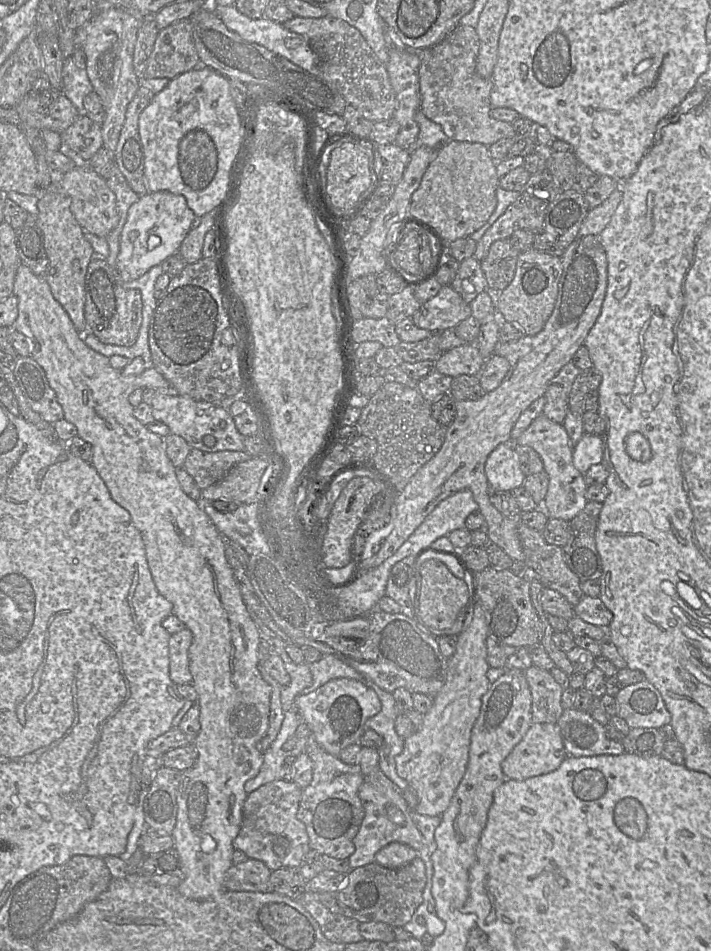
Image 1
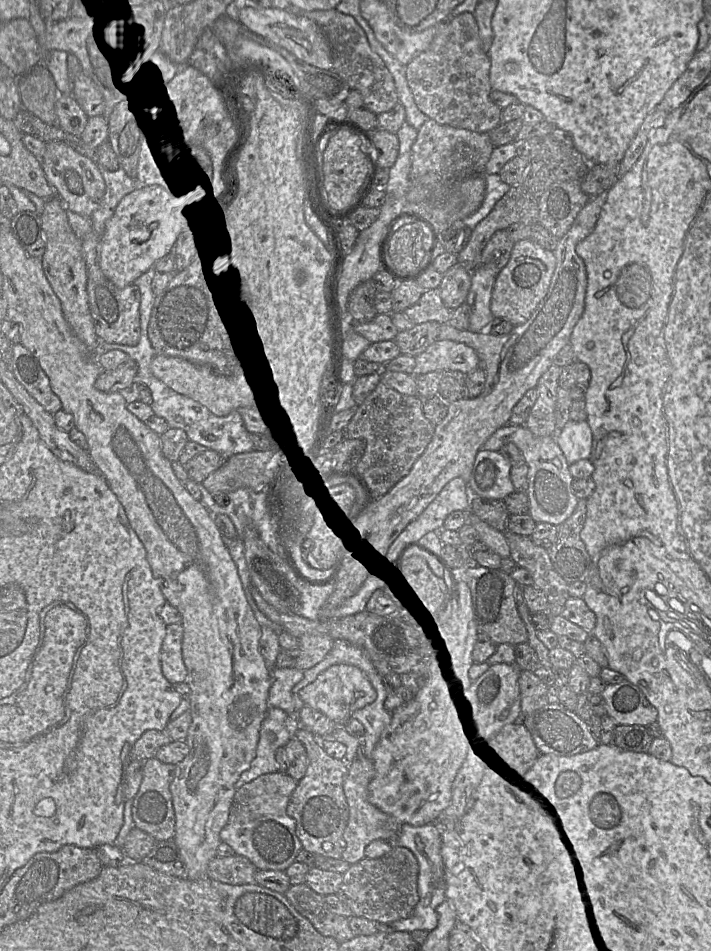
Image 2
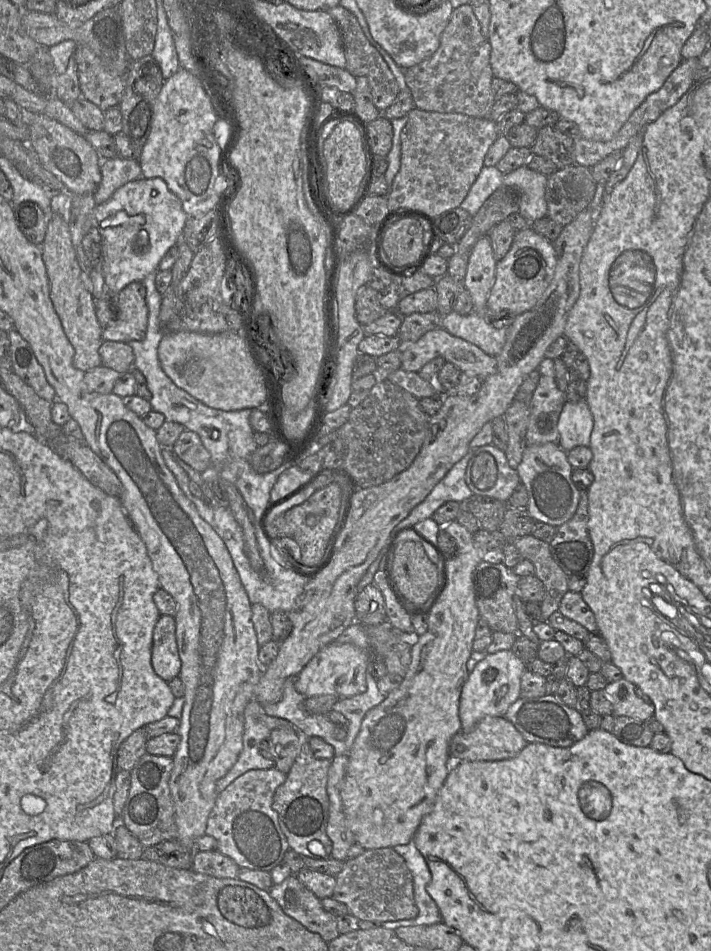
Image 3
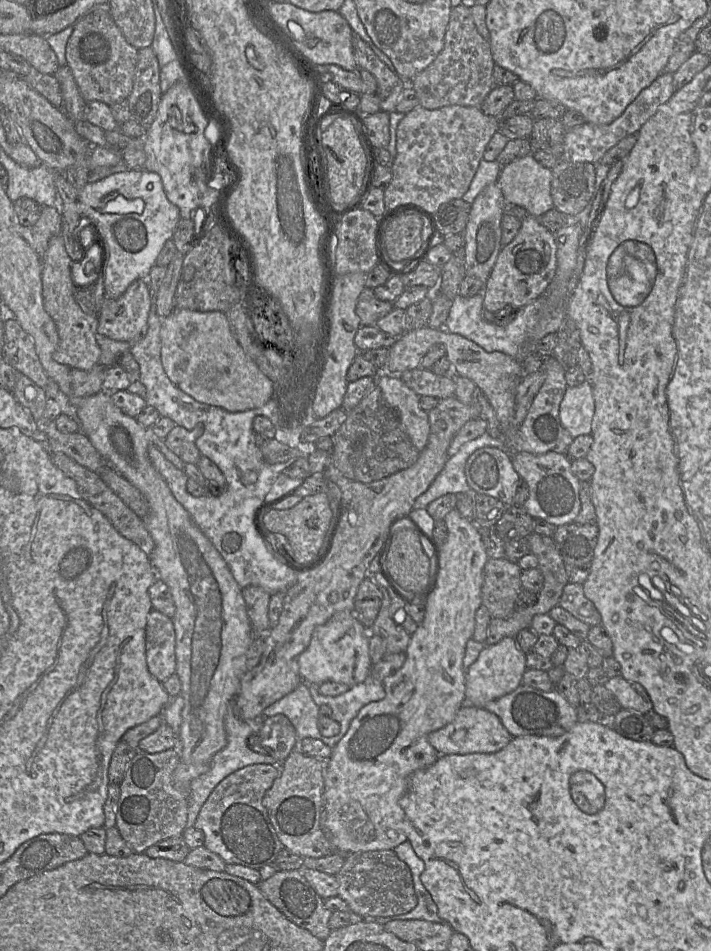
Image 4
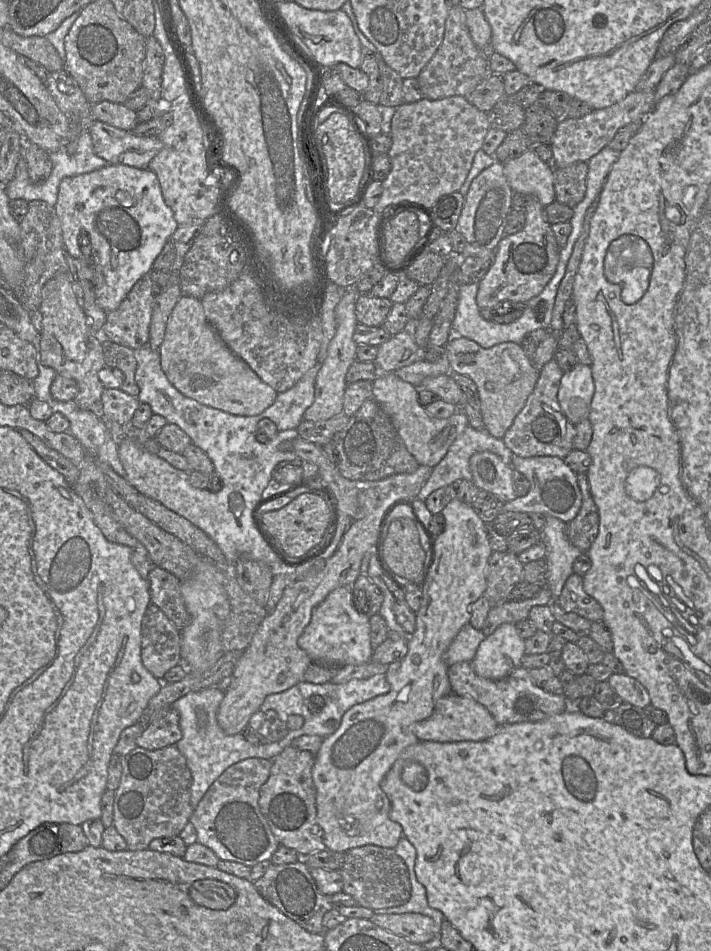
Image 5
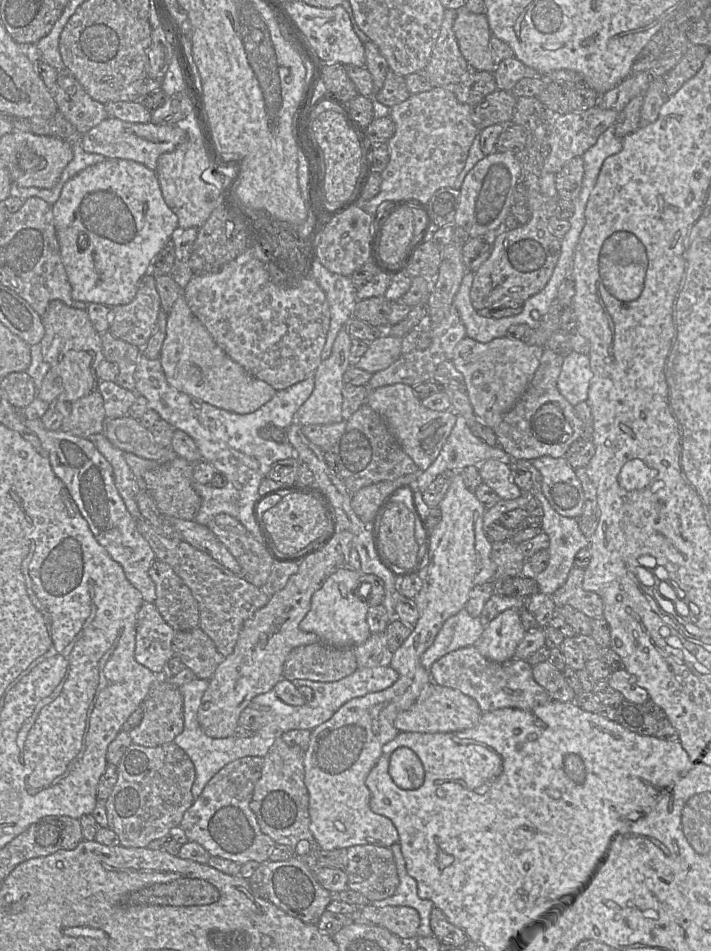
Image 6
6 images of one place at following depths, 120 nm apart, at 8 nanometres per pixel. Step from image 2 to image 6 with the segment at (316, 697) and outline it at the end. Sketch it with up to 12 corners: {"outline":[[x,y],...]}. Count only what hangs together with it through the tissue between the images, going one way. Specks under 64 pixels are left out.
{"outline":[[341,568],[311,599],[299,627],[332,647],[371,635],[361,572]]}

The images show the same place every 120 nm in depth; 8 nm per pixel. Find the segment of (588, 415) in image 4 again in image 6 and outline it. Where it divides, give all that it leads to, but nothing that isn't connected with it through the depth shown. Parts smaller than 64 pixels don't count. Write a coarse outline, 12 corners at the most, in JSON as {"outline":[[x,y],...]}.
{"outline":[[589,355],[563,359],[558,390],[574,407],[588,399]]}

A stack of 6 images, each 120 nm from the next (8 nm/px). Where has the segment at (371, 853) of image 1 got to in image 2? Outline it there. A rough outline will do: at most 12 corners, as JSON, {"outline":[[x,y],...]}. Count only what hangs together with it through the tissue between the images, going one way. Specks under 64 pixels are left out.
{"outline":[[357,755],[343,782],[349,818],[342,859],[395,842],[401,823],[370,803],[373,762]]}

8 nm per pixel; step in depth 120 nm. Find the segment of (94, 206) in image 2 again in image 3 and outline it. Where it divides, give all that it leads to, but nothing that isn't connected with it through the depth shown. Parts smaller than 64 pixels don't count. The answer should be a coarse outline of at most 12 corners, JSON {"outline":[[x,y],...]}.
{"outline":[[21,110],[28,145],[72,195],[94,194],[100,159],[80,134]]}

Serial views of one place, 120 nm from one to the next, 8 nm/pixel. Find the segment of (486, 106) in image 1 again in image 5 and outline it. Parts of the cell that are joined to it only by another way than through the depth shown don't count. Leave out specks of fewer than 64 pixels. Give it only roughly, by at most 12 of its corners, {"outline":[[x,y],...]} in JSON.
{"outline":[[449,4],[443,41],[417,76],[423,98],[470,94],[491,74],[465,9]]}

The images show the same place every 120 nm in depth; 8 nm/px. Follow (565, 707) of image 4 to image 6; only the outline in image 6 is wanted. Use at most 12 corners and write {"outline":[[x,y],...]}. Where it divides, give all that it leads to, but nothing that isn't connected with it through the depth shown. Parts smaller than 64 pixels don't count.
{"outline":[[474,646],[444,655],[432,681],[482,712],[533,709],[548,692],[524,659],[498,663]]}

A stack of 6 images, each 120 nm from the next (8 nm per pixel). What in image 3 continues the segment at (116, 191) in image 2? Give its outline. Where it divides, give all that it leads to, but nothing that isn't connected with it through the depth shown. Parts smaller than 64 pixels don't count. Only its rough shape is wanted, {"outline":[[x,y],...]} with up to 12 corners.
{"outline":[[118,156],[102,160],[96,205],[126,183],[143,178],[140,163]]}

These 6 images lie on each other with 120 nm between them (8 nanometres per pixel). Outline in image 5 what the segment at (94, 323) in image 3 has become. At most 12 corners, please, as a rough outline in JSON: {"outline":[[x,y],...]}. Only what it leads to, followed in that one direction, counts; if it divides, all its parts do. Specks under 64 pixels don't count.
{"outline":[[69,273],[37,313],[44,366],[74,379],[73,400],[100,412],[106,365]]}

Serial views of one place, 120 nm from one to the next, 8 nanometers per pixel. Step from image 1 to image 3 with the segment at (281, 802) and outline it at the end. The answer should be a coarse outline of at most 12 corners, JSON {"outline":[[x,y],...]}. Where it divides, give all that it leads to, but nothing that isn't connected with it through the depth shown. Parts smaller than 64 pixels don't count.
{"outline":[[253,769],[218,793],[206,834],[240,868],[290,849],[272,807],[286,775]]}

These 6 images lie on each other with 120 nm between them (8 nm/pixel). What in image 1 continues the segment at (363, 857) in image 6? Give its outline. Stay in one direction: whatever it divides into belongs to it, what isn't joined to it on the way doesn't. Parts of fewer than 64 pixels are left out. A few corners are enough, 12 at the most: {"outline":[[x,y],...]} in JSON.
{"outline":[[373,862],[334,894],[343,916],[402,927],[421,904],[425,866]]}

